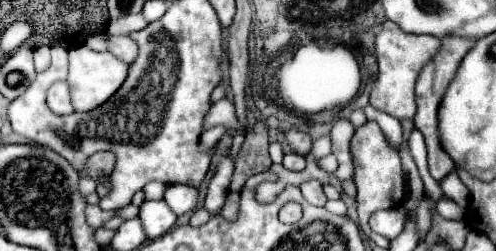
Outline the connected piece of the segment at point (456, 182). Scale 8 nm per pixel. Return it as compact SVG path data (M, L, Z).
M449 173L443 181L439 181L439 185L441 185L443 193L445 193L449 199L453 199L457 205L461 205L461 207L467 207L467 205L469 205L469 191L467 191L467 187L461 183L461 179L457 177L457 173Z

